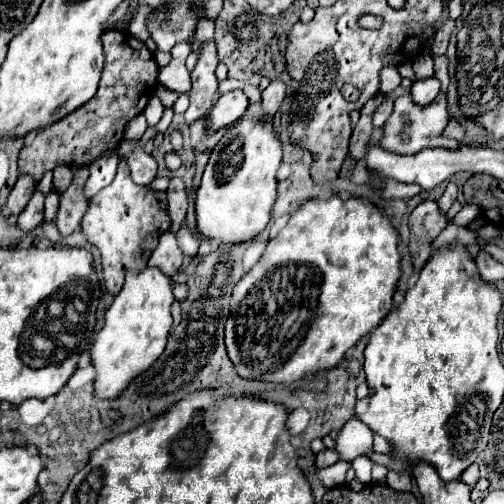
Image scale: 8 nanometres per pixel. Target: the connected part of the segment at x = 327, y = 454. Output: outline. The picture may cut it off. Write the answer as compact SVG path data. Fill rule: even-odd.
M321 450L319 454L315 454L315 466L317 466L317 468L333 466L337 460L339 460L339 456L337 456L335 450Z

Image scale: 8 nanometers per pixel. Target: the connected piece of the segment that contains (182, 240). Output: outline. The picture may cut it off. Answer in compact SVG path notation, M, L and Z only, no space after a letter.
M183 224L183 228L177 232L177 244L187 256L195 256L197 248L199 248L199 236L191 234L187 224Z

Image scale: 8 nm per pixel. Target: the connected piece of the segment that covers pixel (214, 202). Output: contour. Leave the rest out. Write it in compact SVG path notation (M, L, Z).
M241 120L227 128L225 136L213 148L195 196L197 230L215 246L233 246L257 238L267 222L275 202L275 172L281 164L281 142L273 126L263 120Z

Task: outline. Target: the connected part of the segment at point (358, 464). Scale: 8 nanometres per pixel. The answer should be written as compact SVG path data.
M368 456L355 458L351 466L353 470L355 470L355 476L357 476L361 482L365 482L365 484L370 484L372 482L373 461Z

